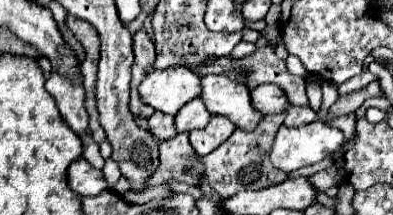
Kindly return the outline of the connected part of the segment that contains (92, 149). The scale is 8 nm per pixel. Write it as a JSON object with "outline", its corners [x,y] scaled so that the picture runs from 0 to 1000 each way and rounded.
{"outline":[[[206,628],[206,656],[211,656],[211,721],[216,721],[216,740],[242,777],[242,786],[262,786],[262,767],[267,767],[267,740],[257,730],[257,712],[252,712],[252,674],[237,656],[237,647],[226,647],[221,628]]]}

